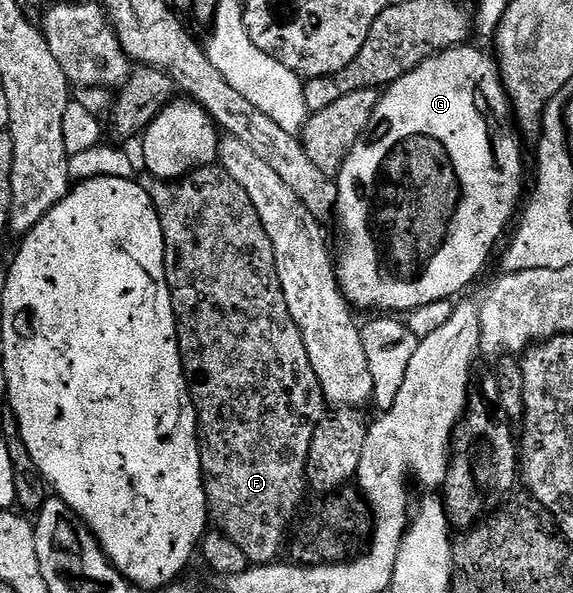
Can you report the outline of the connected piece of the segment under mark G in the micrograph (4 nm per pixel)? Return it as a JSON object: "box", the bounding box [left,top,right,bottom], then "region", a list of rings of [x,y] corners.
{"box":[335,43,524,315],"region":[[[472,43],[459,45],[457,49],[447,49],[436,57],[426,59],[414,71],[387,86],[386,92],[376,104],[367,133],[350,151],[336,181],[338,199],[335,216],[340,217],[340,229],[344,232],[344,250],[338,253],[338,260],[335,262],[336,277],[340,280],[340,289],[347,297],[349,306],[357,310],[380,309],[376,311],[383,311],[388,315],[407,315],[413,309],[455,298],[455,293],[462,292],[483,271],[492,248],[504,233],[504,228],[508,224],[511,226],[517,216],[516,204],[524,193],[524,153],[520,150],[519,139],[521,140],[514,124],[512,106],[508,104],[508,96],[500,82],[500,66],[491,52],[483,53],[482,50],[475,49]]]}

